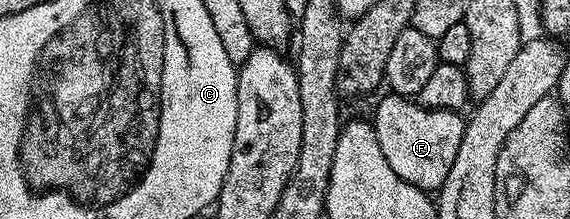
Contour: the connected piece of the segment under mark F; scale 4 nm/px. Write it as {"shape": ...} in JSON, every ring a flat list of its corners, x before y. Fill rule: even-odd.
{"shape":[[386,94,372,116,374,132,380,141,388,165,396,177,408,181,427,193,441,187,452,161,456,161,456,149,460,149,460,137,466,124,456,111,432,111,413,98,404,95]]}

